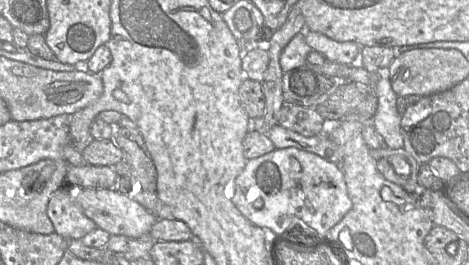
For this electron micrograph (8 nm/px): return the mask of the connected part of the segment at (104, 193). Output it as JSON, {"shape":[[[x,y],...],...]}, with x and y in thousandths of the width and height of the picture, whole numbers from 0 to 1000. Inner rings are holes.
{"shape":[[[149,702],[149,721],[156,725],[156,747],[164,758],[179,808],[209,860],[228,872],[235,887],[262,887],[273,902],[311,894],[318,891],[324,853],[337,830],[326,808],[271,736],[243,717]]]}

